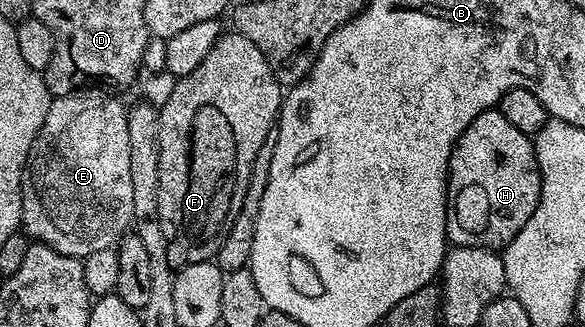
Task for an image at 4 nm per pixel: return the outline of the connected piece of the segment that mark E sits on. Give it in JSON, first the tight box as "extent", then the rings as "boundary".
{"extent":[21,89,134,257],"boundary":[[[78,89],[71,94],[51,98],[50,108],[44,117],[44,125],[40,125],[40,129],[30,146],[30,153],[26,156],[26,165],[22,168],[21,230],[31,240],[46,243],[60,253],[75,257],[85,257],[105,247],[114,247],[119,242],[120,237],[125,236],[131,230],[134,221],[134,206],[132,205],[132,149],[128,141],[127,108],[125,106],[122,107],[120,100],[113,99],[112,96],[105,95],[102,91],[86,90],[90,89]]]}

